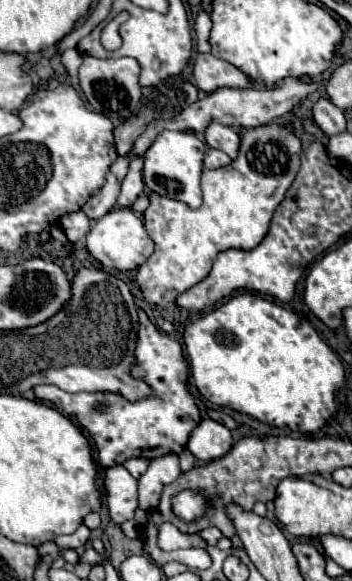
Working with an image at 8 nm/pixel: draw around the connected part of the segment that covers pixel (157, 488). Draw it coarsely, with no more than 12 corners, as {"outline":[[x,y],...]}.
{"outline":[[174,453],[152,459],[138,479],[140,509],[156,509],[180,475]]}

